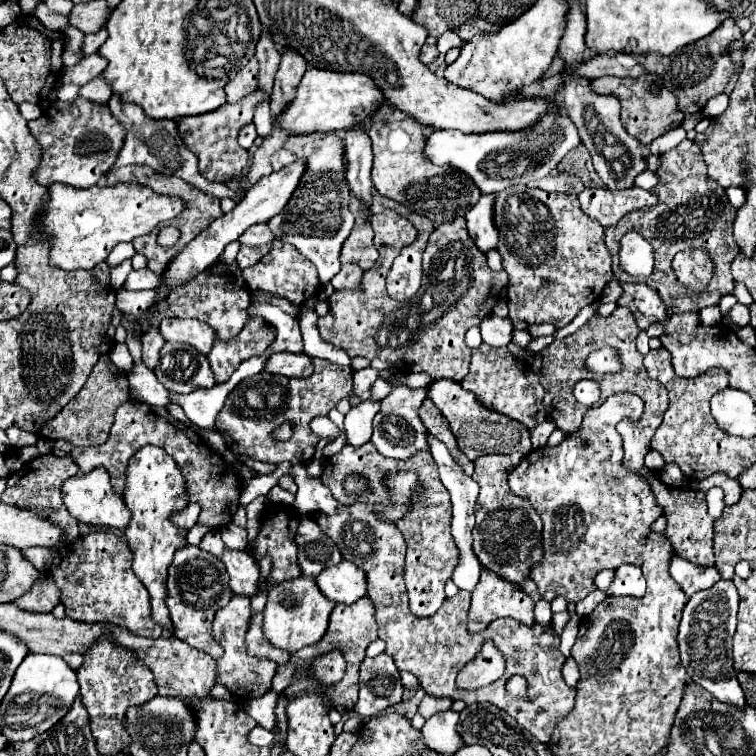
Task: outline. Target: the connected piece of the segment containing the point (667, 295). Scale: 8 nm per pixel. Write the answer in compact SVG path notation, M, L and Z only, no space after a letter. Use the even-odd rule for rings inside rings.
M683 140L677 148L665 152L659 156L661 164L657 168L657 186L651 190L657 196L657 204L651 208L643 210L633 210L625 214L617 226L605 228L605 246L611 252L613 260L613 274L619 282L635 282L635 278L629 278L629 274L623 274L617 266L617 250L619 250L619 240L625 232L641 232L643 238L653 246L655 250L655 270L653 274L645 280L645 284L659 294L659 298L665 302L667 310L673 310L673 314L685 314L685 312L699 312L705 306L715 306L725 294L733 294L735 282L729 274L729 266L733 258L739 254L739 246L733 240L733 222L735 222L735 208L729 202L725 188L717 184L715 180L709 178L707 166L703 162L701 150L693 140ZM687 248L705 248L709 250L717 270L711 278L711 284L703 292L691 292L685 290L673 270L671 270L671 260L677 252L687 250Z

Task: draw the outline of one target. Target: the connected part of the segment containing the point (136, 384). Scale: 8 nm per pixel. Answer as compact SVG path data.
M129 334L125 344L127 344L127 348L129 348L131 356L133 356L133 370L131 370L131 374L127 374L129 398L133 402L145 402L145 404L151 404L151 406L165 408L169 404L167 390L155 378L153 370L149 370L145 366L145 362L141 360L141 344L139 344L139 340Z

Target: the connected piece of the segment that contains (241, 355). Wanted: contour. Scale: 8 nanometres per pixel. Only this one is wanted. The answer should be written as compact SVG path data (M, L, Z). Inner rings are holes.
M249 316L249 322L237 334L237 338L231 340L217 338L211 352L207 354L213 366L215 384L227 382L243 360L263 354L273 344L275 334L277 330L265 318Z

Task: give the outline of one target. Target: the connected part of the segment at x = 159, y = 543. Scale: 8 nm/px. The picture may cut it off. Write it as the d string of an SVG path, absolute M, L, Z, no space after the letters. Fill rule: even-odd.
M145 446L139 450L127 466L127 486L125 486L125 504L131 510L131 522L125 530L127 544L133 552L133 572L143 582L151 596L151 618L163 628L165 636L171 636L173 624L169 618L169 610L165 606L167 598L167 568L173 562L173 554L177 548L185 546L185 530L173 526L169 522L169 514L187 506L185 500L185 484L179 466L173 458L157 448Z

